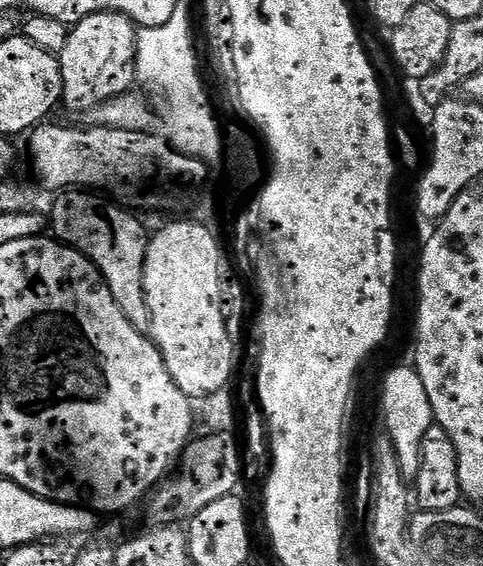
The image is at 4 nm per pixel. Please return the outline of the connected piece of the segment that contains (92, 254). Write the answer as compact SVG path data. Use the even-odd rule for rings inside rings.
M68 190L56 200L52 208L50 224L56 227L55 235L70 248L77 248L83 256L96 267L101 278L110 286L110 294L114 294L114 302L118 302L118 310L126 314L130 326L134 330L147 333L150 329L150 306L146 306L146 290L144 289L144 267L146 266L146 250L150 239L149 233L144 233L144 228L135 220L129 209L105 198L100 194L89 194L84 190Z

